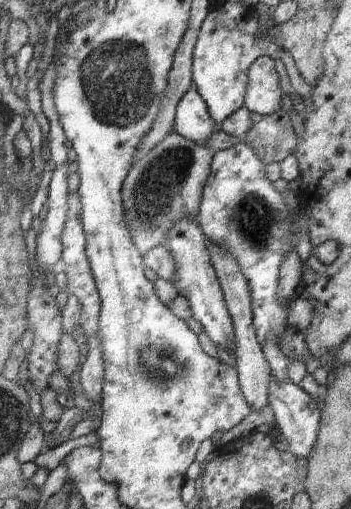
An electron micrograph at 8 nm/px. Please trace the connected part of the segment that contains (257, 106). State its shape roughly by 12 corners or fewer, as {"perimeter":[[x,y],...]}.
{"perimeter":[[275,60],[249,68],[244,106],[270,116],[283,109]]}

